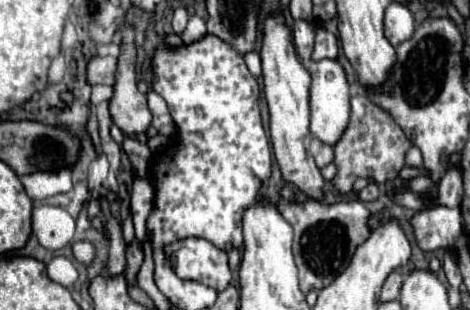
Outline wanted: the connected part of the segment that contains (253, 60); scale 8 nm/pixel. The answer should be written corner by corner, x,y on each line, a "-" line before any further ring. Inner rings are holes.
255,50
255,52
249,52
247,56
245,56
245,64
247,64
247,68
249,68
249,72
255,76
255,78
259,78
263,72
261,72
261,58
259,58
259,52

